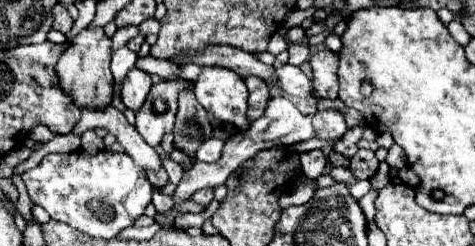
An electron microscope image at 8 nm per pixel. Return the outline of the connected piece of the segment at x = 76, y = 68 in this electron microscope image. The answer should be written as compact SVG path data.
M84 29L74 41L68 41L70 47L56 63L56 73L60 77L62 91L72 99L72 103L80 109L104 111L112 103L112 83L114 77L110 73L110 45L112 41L104 35L104 29Z

